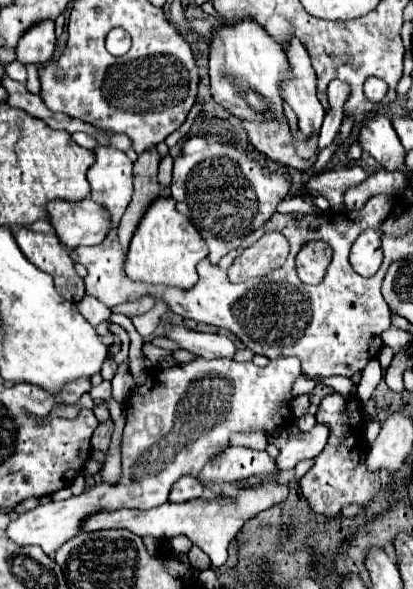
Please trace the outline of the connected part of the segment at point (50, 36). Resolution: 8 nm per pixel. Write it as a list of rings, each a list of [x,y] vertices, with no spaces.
[[[54,21],[30,27],[26,37],[22,37],[22,43],[16,47],[16,59],[22,65],[44,65],[54,53],[54,43]]]

